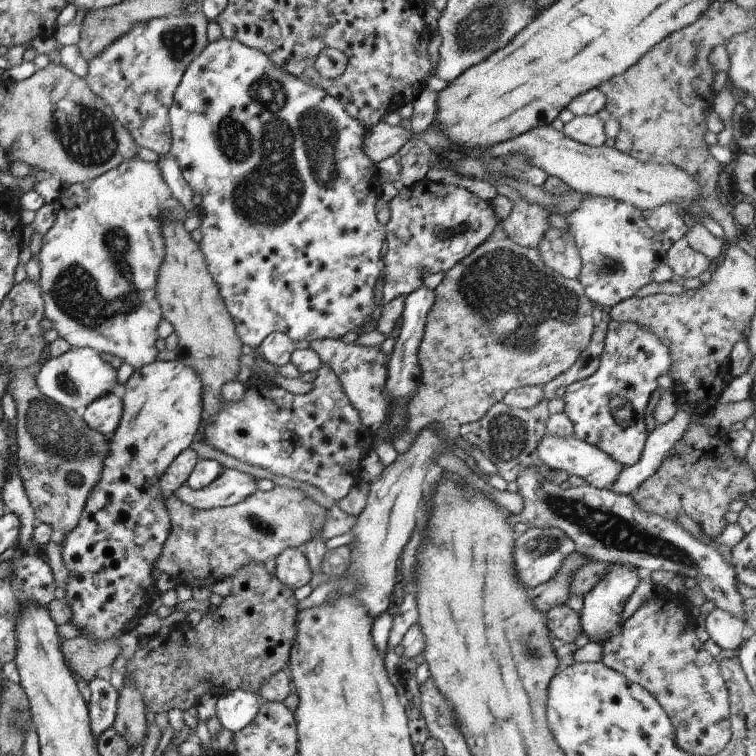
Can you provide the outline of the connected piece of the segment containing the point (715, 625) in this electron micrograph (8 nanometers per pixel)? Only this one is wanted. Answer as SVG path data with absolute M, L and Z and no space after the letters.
M714 607L705 614L704 625L709 639L713 639L723 650L737 649L744 640L744 622L727 610Z

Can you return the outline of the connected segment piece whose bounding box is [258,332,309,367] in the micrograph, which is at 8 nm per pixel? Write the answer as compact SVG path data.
M272 332L269 333L258 344L259 354L263 355L263 358L269 364L274 367L289 363L289 357L294 349L308 349L309 342L307 340L289 340L287 335L283 333Z

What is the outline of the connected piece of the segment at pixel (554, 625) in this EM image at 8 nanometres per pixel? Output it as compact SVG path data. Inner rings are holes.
M567 604L557 605L548 610L546 627L551 636L567 644L573 643L582 632L579 614Z

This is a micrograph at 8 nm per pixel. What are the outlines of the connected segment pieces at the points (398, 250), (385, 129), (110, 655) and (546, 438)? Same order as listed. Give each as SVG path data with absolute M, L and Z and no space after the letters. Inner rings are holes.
M421 180L408 187L403 187L388 202L389 218L384 224L384 242L387 251L382 257L382 287L380 288L382 304L391 299L405 298L422 285L421 274L429 272L447 272L459 260L467 256L485 239L490 238L498 219L491 209L490 200L480 199L469 190L437 181Z
M380 120L374 127L366 129L362 140L363 154L377 164L379 160L393 156L410 136L410 129L405 130L400 125L391 126Z
M79 635L72 639L62 639L60 649L70 672L88 683L99 668L111 666L111 662L121 652L121 645L118 638L99 642Z
M544 432L543 438L537 443L536 453L549 470L563 470L568 476L579 476L596 489L610 488L623 468L622 464L614 461L608 454L575 436L556 437Z

